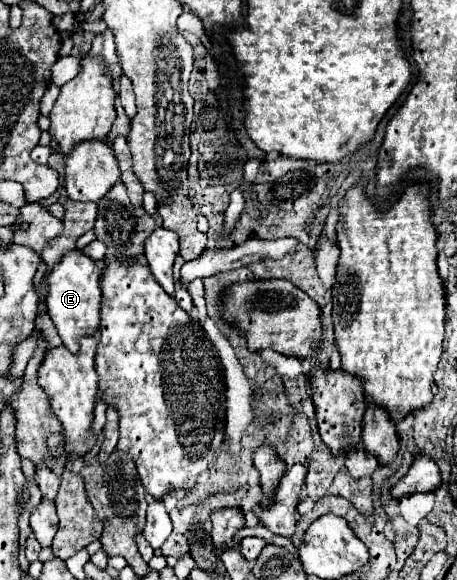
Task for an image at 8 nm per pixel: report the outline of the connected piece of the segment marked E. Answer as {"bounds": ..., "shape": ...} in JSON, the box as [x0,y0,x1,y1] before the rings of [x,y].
{"bounds":[48,250,100,354],"shape":[[[80,250],[68,252],[52,270],[48,276],[48,314],[64,342],[64,346],[72,352],[78,354],[80,348],[80,338],[92,336],[98,326],[100,326],[100,268],[96,262],[88,256],[84,256]]]}

